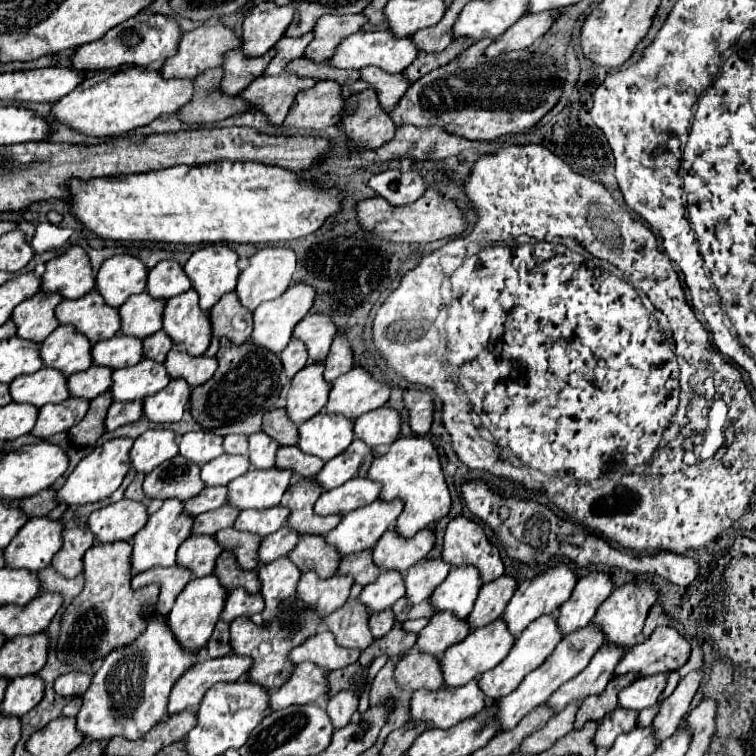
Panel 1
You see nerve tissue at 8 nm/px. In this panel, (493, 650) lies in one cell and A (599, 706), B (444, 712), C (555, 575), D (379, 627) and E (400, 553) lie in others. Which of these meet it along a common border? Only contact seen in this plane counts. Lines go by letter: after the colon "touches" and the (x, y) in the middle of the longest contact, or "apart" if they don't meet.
A: apart
B: touches (460, 687)
C: touches (506, 627)
D: apart
E: apart

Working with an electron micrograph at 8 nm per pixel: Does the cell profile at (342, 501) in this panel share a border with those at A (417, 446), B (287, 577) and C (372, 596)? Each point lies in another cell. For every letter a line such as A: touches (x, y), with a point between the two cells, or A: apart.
A: touches (377, 483)
B: apart
C: apart

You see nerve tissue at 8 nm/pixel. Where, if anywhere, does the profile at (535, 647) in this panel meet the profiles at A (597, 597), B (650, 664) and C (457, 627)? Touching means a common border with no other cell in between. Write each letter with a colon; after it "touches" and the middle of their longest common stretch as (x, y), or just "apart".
A: touches (557, 627)
B: apart
C: apart

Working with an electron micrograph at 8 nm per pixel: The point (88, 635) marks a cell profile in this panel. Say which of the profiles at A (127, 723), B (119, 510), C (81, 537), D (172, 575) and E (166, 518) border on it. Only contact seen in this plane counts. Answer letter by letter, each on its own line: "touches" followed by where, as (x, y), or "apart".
A: touches (134, 639)
B: touches (113, 542)
C: touches (83, 556)
D: touches (146, 585)
E: touches (130, 557)

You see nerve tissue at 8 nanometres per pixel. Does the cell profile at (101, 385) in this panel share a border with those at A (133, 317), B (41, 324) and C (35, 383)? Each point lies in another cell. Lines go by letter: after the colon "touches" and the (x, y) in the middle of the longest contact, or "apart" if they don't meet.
A: apart
B: apart
C: touches (66, 387)

